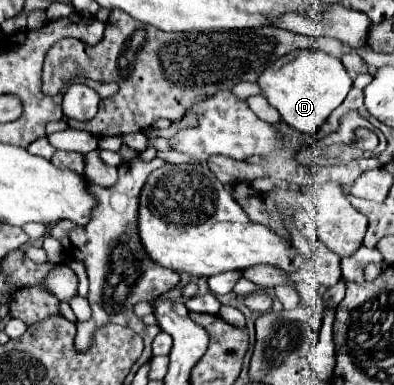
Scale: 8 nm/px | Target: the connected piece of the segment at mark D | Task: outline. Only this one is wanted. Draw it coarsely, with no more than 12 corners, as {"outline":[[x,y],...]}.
{"outline":[[295,50],[259,76],[281,120],[315,132],[353,80],[339,58]]}

